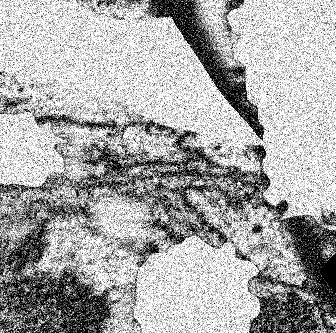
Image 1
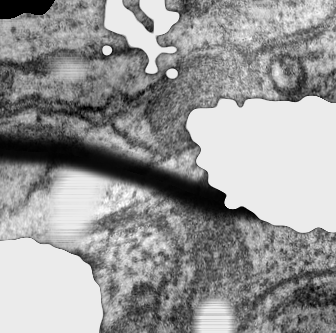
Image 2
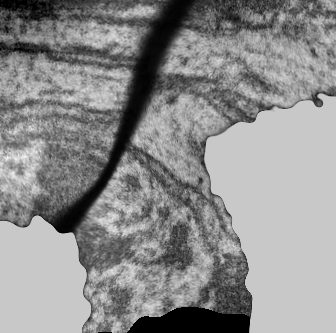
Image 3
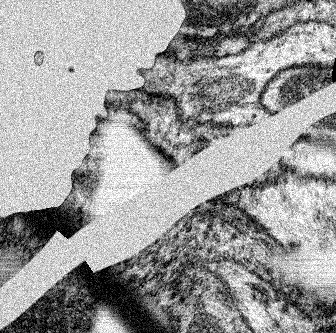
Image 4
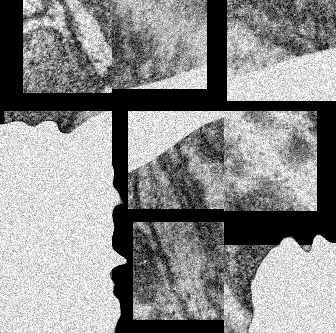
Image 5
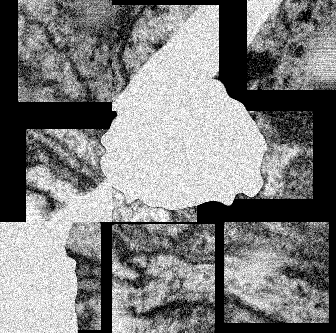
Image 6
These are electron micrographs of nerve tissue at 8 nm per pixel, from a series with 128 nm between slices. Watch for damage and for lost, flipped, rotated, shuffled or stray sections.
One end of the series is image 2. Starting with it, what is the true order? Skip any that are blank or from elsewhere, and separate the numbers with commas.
2, 5, 4, 1, 6, 3

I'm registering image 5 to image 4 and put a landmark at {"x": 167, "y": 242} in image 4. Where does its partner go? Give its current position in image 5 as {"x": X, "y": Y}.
{"x": 129, "y": 76}

